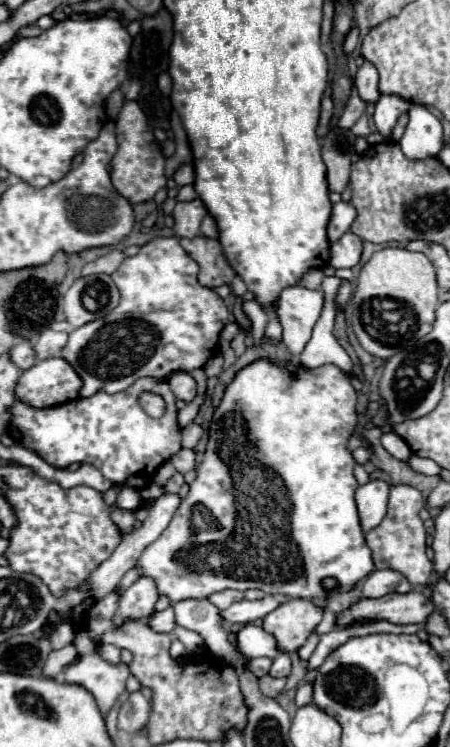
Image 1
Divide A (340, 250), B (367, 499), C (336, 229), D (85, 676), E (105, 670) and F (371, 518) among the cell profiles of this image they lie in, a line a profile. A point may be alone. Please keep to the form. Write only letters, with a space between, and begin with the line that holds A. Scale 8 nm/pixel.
A
B F
C
D E

